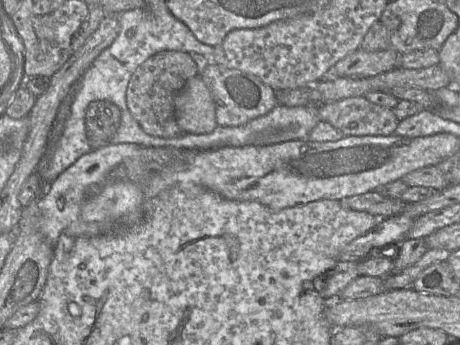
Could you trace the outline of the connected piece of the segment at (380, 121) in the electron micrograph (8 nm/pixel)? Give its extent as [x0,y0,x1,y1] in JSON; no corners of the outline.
[319,96,399,136]

